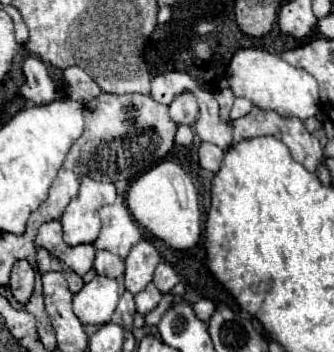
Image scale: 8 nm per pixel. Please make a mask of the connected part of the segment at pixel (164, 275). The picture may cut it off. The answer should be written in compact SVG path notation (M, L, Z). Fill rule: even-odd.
M160 263L154 271L154 285L162 291L162 293L168 293L174 285L180 283L180 277L178 273L168 265L168 263Z

